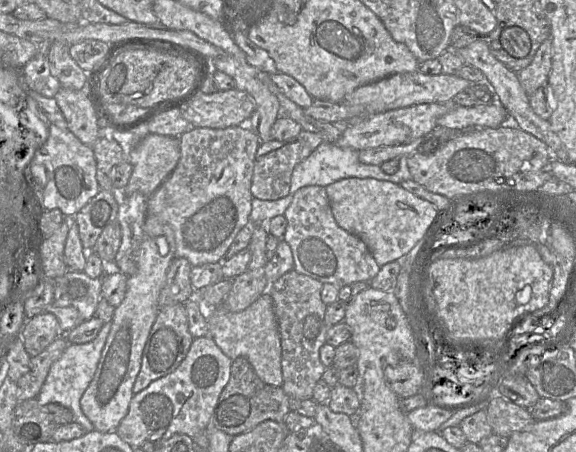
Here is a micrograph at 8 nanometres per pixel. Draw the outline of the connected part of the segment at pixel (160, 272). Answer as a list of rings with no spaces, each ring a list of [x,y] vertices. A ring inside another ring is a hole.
[[[146,215],[144,237],[137,257],[137,272],[127,277],[122,303],[115,308],[111,329],[95,375],[80,399],[81,410],[99,432],[116,431],[127,415],[134,396],[133,385],[141,368],[142,353],[149,332],[159,312],[159,295],[166,282],[168,268],[175,258],[173,229],[156,216]]]

